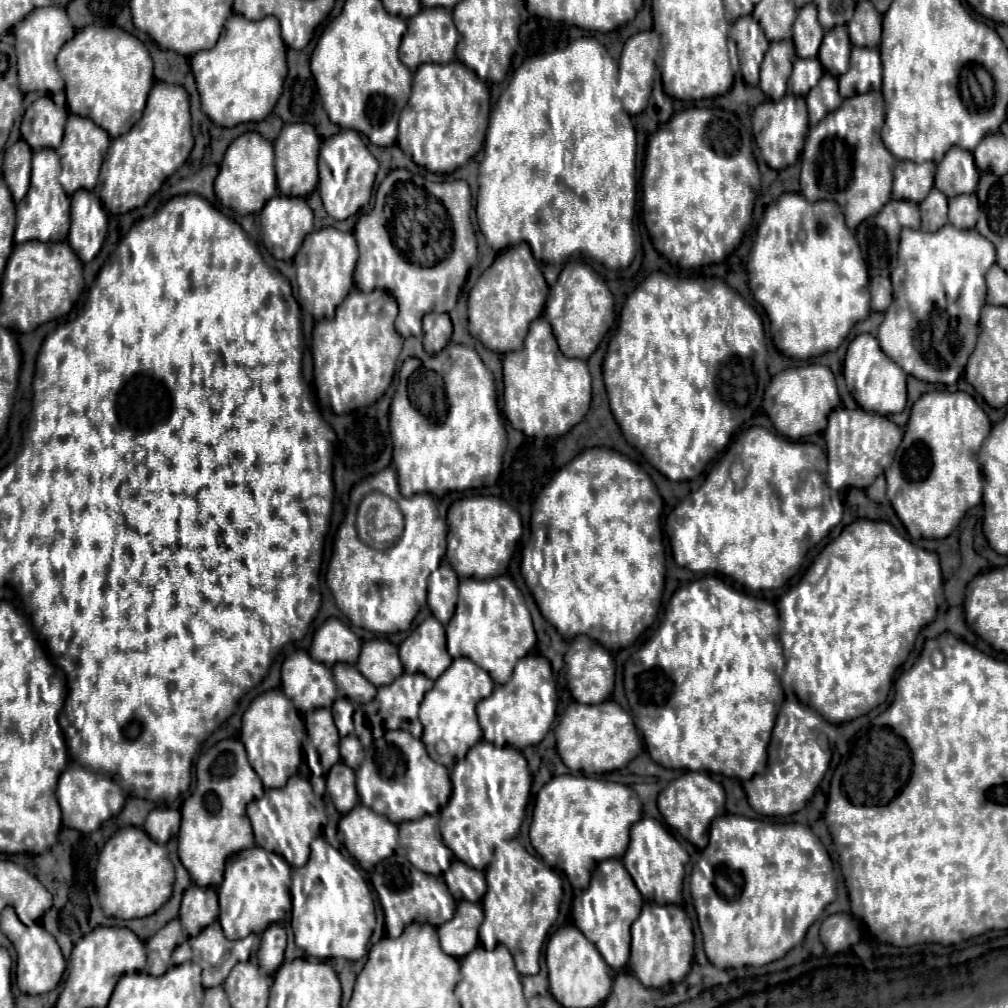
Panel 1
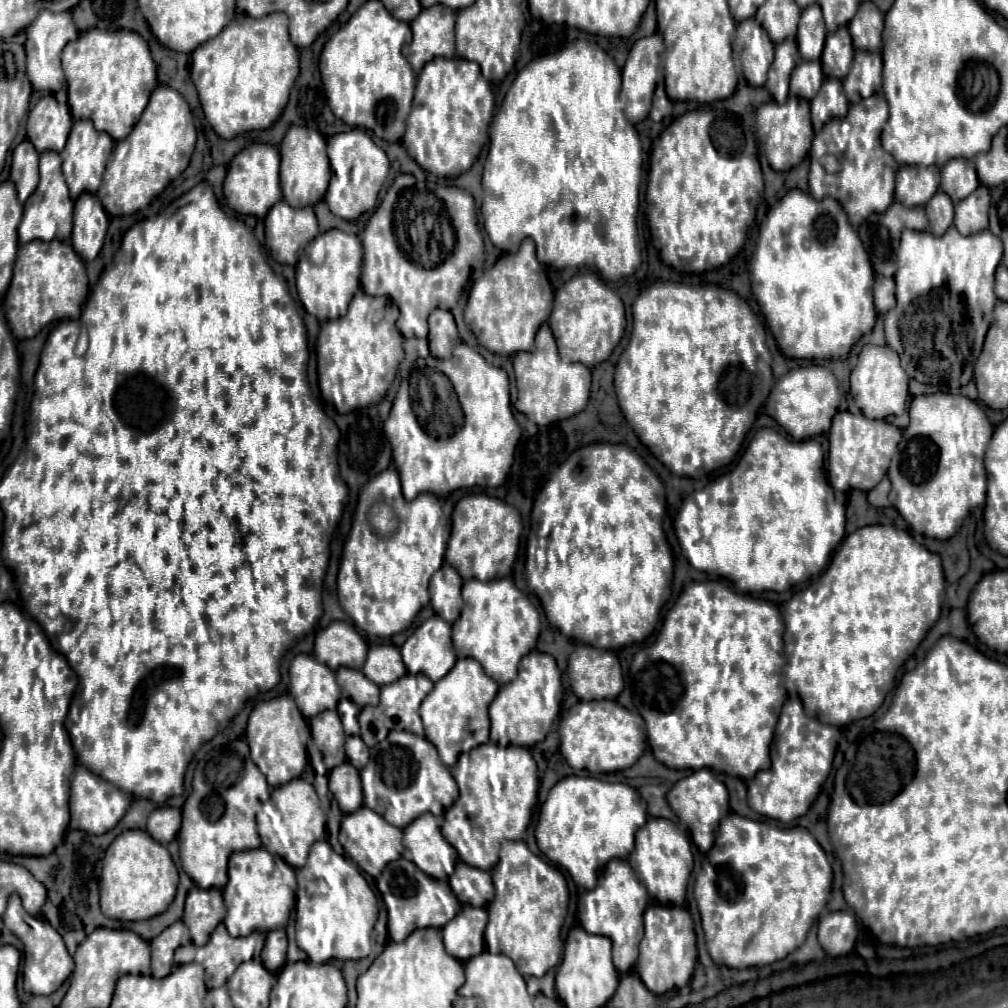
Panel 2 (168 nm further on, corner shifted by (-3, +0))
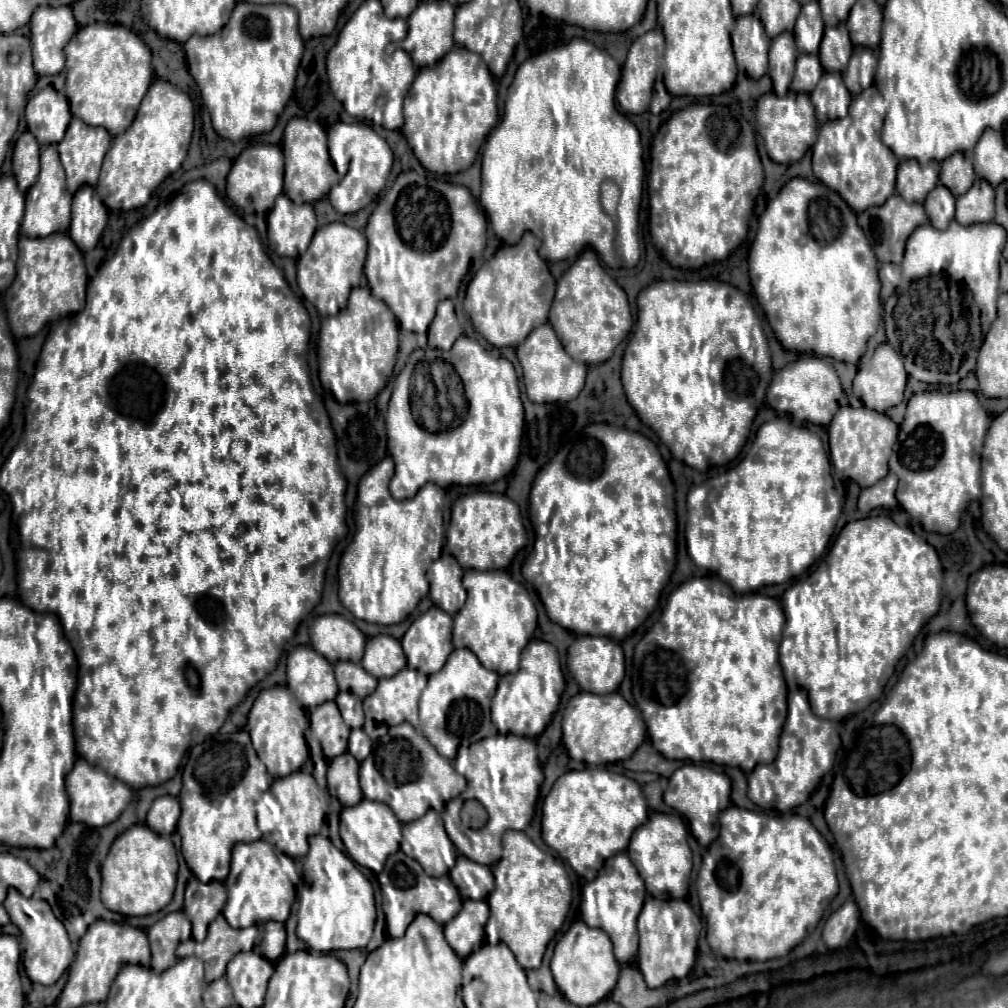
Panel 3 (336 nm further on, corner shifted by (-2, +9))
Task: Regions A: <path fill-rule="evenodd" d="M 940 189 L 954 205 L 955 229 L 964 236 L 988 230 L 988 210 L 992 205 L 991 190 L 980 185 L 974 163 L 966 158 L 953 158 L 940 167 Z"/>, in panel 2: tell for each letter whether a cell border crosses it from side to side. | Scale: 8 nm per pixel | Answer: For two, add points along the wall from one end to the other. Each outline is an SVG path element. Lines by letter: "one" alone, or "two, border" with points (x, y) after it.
A: two, border (979, 184), (973, 192), (955, 204)

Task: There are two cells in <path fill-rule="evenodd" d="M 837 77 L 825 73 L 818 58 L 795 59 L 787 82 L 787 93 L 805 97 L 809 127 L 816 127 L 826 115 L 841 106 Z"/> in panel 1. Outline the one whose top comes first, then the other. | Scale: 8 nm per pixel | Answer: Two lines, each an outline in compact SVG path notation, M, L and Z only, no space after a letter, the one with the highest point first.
M797 57L787 82L787 93L797 94L797 97L806 97L809 90L815 89L818 85L824 73L824 67L821 66L817 57Z
M824 73L815 89L809 90L805 97L809 114L809 127L816 127L826 115L841 106L843 98L838 90L837 77Z

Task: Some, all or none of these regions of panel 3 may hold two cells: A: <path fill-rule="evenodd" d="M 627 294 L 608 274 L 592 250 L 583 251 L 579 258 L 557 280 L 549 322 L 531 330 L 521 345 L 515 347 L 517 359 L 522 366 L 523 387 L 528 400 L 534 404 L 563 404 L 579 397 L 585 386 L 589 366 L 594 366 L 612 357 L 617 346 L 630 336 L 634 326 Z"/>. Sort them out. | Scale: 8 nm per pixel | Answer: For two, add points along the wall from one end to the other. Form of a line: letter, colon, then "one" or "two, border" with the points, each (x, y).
A: two, border (549, 322), (563, 348), (572, 357), (581, 360), (588, 366)

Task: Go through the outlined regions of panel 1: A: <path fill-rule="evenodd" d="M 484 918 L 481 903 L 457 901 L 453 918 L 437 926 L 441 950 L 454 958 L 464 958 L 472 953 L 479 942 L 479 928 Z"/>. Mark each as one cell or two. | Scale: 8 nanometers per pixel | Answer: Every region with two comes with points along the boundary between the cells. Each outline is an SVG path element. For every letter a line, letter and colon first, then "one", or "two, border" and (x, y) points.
A: one

